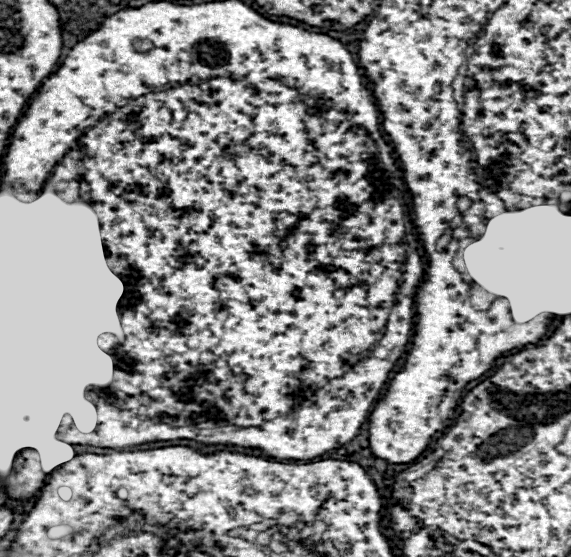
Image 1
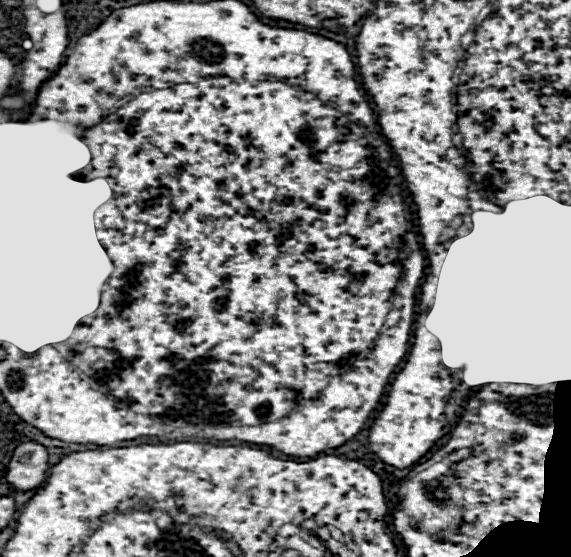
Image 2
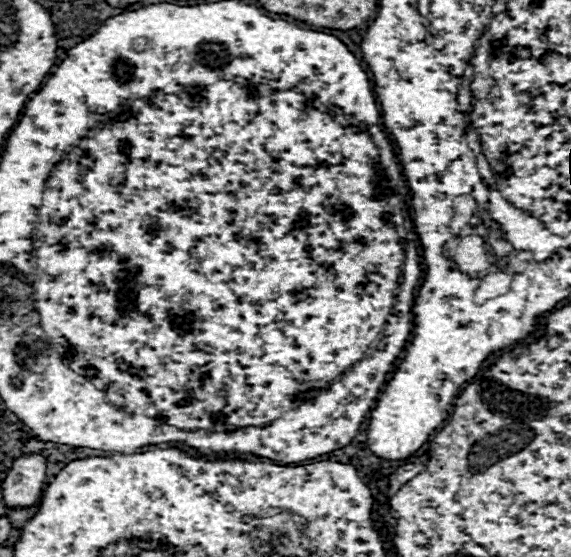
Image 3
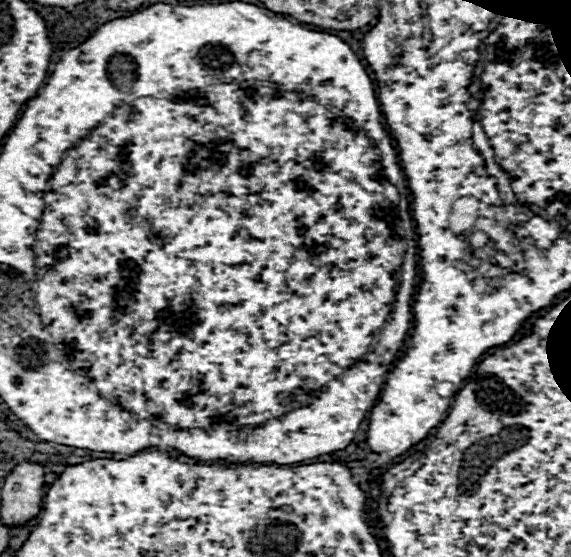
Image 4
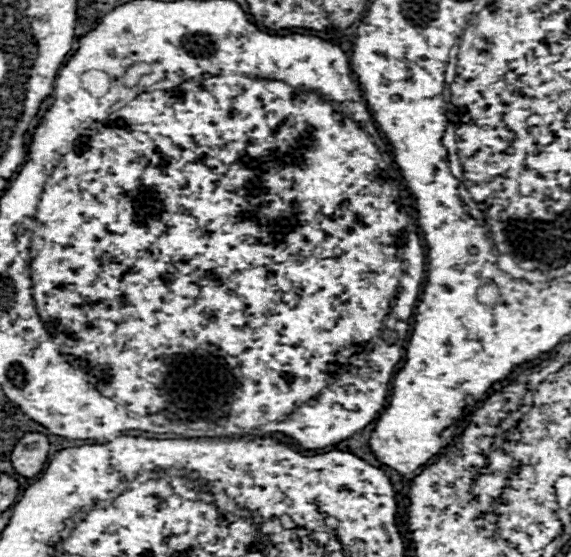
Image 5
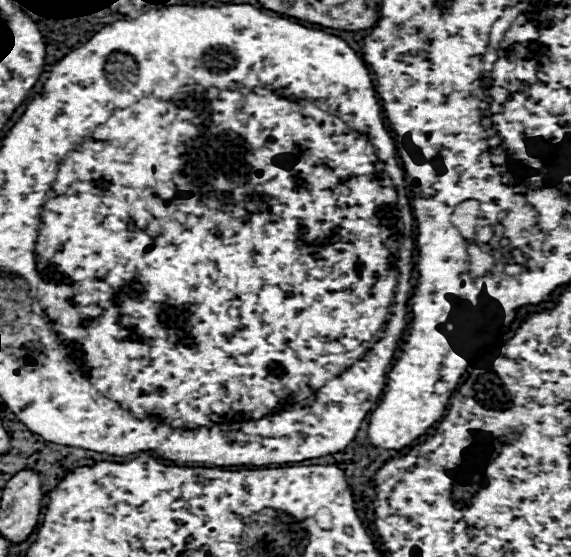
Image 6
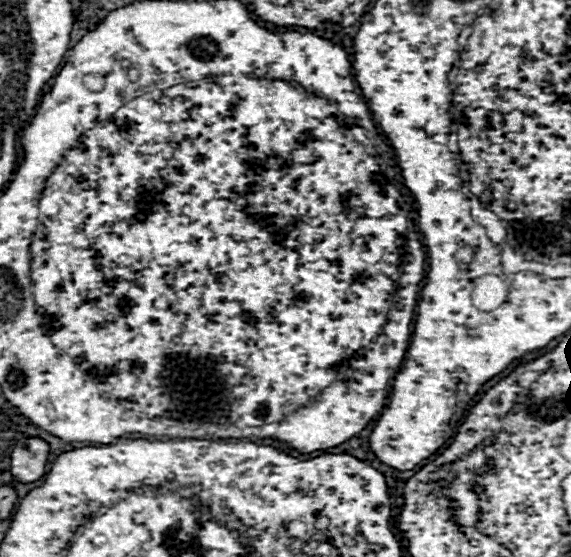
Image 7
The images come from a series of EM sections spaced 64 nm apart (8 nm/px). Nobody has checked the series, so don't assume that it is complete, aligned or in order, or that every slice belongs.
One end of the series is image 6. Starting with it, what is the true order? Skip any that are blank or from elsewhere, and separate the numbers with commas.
6, 4, 3, 1, 2, 7, 5

